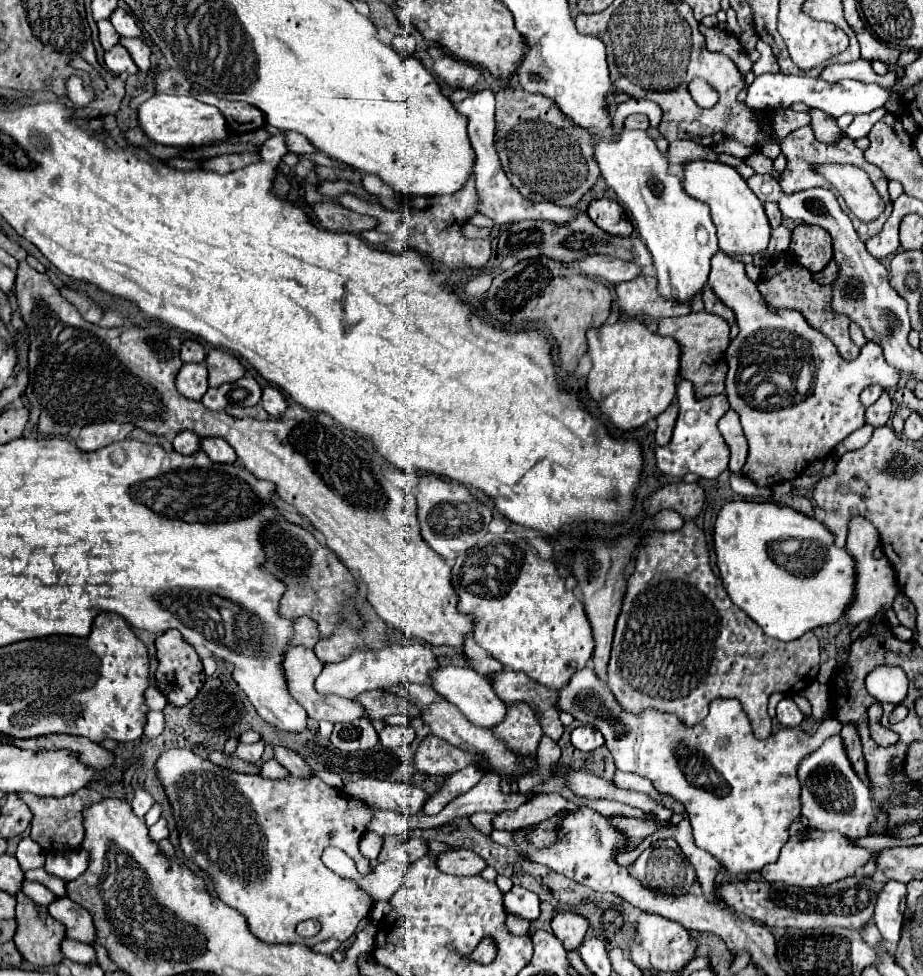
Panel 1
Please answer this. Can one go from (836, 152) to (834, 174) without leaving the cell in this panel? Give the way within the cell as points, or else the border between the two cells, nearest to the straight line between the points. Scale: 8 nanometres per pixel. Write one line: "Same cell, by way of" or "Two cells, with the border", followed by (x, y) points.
Two cells, with the border (832, 189), (831, 184), (821, 174), (814, 172), (813, 165), (825, 163), (836, 163), (837, 165), (851, 164), (864, 170), (870, 177), (873, 185)

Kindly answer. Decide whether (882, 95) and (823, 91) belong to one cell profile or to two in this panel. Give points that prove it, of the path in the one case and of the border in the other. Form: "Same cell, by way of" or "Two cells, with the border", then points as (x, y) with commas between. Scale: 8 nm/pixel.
Same cell, by way of (853, 98)

